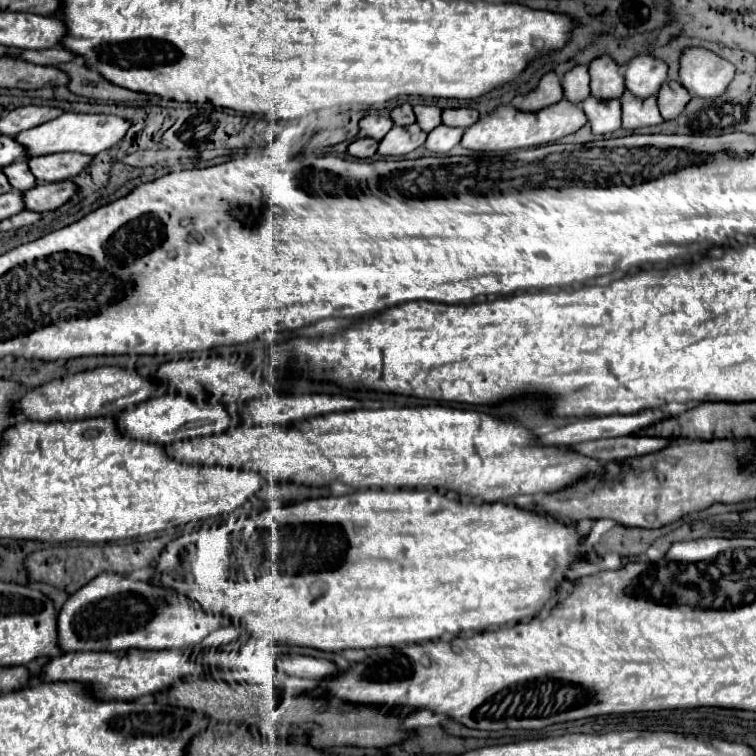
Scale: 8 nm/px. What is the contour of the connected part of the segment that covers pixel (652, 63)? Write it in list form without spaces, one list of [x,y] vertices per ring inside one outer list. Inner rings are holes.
[[[635,55],[625,65],[625,87],[645,99],[659,91],[661,83],[667,79],[667,63],[653,55]]]

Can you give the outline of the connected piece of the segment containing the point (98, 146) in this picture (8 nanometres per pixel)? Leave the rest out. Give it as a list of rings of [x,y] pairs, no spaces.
[[[63,113],[53,121],[37,125],[33,129],[17,133],[13,139],[25,147],[27,157],[51,155],[51,153],[83,153],[83,155],[97,155],[105,149],[111,149],[115,143],[123,139],[129,129],[129,121],[117,115],[81,115],[81,113]]]

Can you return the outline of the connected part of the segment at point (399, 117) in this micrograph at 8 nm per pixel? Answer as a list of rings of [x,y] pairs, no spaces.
[[[403,103],[399,107],[395,107],[391,111],[391,119],[395,125],[411,125],[415,123],[415,115],[413,115],[413,107],[409,103]]]

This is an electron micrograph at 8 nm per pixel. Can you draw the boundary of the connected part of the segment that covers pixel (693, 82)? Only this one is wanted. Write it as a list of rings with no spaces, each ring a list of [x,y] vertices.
[[[687,47],[679,59],[679,81],[693,97],[715,99],[731,83],[735,67],[703,47]]]

